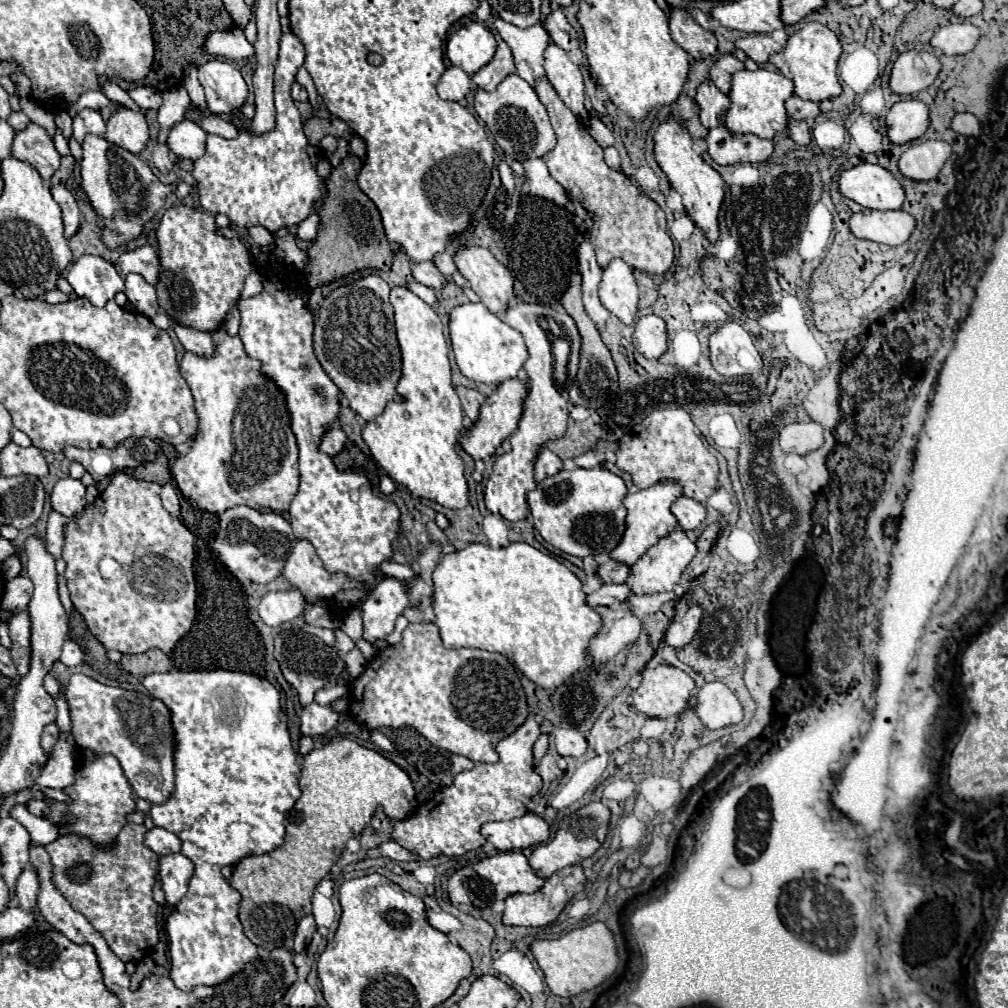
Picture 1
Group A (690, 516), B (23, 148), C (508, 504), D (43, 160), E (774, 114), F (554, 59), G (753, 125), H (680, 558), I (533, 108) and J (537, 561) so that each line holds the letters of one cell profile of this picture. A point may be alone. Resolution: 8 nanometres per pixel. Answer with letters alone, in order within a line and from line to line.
A
B D
C
E G
F
H
I
J

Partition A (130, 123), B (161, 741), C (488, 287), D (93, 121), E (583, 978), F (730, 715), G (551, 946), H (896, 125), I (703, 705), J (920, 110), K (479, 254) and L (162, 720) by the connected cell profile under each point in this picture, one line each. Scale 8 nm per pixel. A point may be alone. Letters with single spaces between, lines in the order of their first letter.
A
B L
C K
D
E G
F I
H J

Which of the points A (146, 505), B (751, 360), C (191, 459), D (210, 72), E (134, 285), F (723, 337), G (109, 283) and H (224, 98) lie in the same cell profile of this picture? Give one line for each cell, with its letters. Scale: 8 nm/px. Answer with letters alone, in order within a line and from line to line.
A
B F
C
D H
E
G

